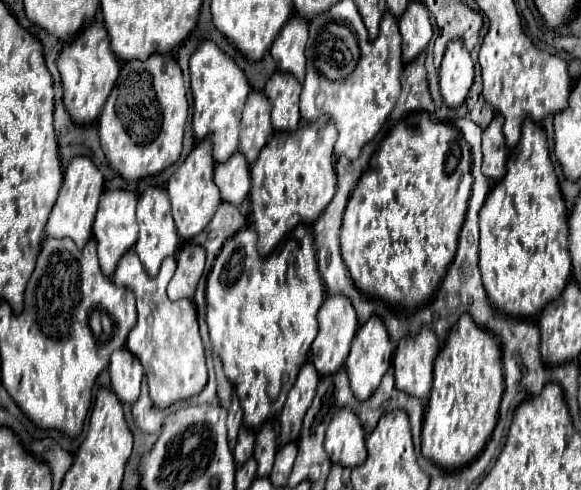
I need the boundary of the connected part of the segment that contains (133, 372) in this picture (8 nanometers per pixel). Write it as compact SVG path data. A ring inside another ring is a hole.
M121 348L111 356L109 372L113 380L113 392L117 394L117 398L121 402L135 404L143 380L143 366L139 364L139 360L131 356L127 348Z

